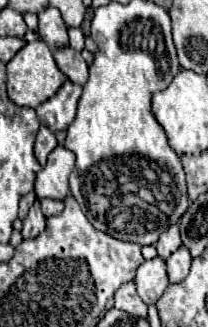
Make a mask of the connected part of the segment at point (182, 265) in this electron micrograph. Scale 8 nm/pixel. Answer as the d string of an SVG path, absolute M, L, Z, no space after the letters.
M185 247L177 249L169 259L167 259L167 275L169 275L169 283L181 283L187 273L189 273L189 265L191 265L191 255Z

